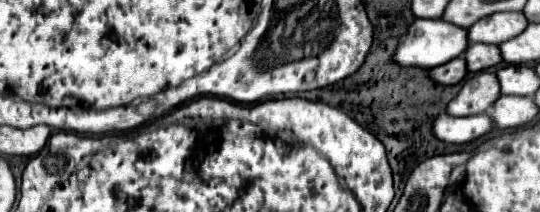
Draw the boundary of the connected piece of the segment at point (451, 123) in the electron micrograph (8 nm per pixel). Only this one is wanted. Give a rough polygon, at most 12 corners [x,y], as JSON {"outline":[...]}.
{"outline":[[486,114],[432,122],[434,138],[464,144],[490,132]]}

